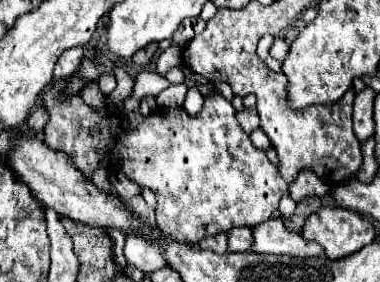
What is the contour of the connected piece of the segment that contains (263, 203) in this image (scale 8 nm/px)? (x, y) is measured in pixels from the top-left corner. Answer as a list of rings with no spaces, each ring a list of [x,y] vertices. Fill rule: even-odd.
[[[56,82],[42,96],[44,106],[48,108],[50,120],[44,128],[44,144],[54,152],[64,152],[74,166],[82,170],[86,178],[92,176],[100,162],[110,166],[120,166],[126,176],[140,184],[148,186],[156,194],[156,218],[158,228],[172,236],[178,242],[198,244],[206,236],[216,236],[220,232],[228,232],[234,226],[258,226],[278,210],[278,202],[284,194],[288,194],[288,184],[278,174],[278,168],[266,158],[264,150],[252,146],[248,134],[240,128],[236,120],[234,106],[222,98],[222,94],[208,96],[204,108],[198,116],[188,116],[184,108],[162,108],[148,114],[136,130],[128,130],[122,126],[118,116],[110,116],[106,110],[96,112],[84,104],[80,94],[70,100],[58,102],[60,92],[66,88],[66,82]]]

